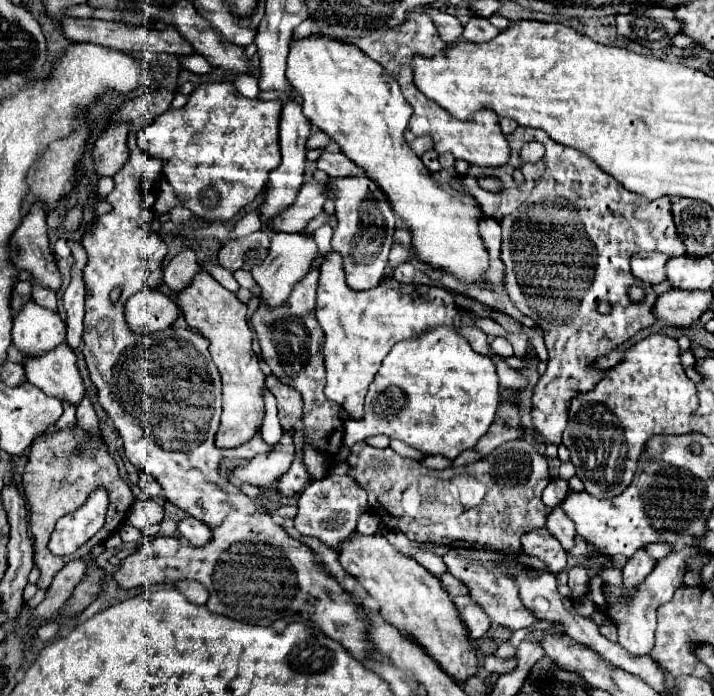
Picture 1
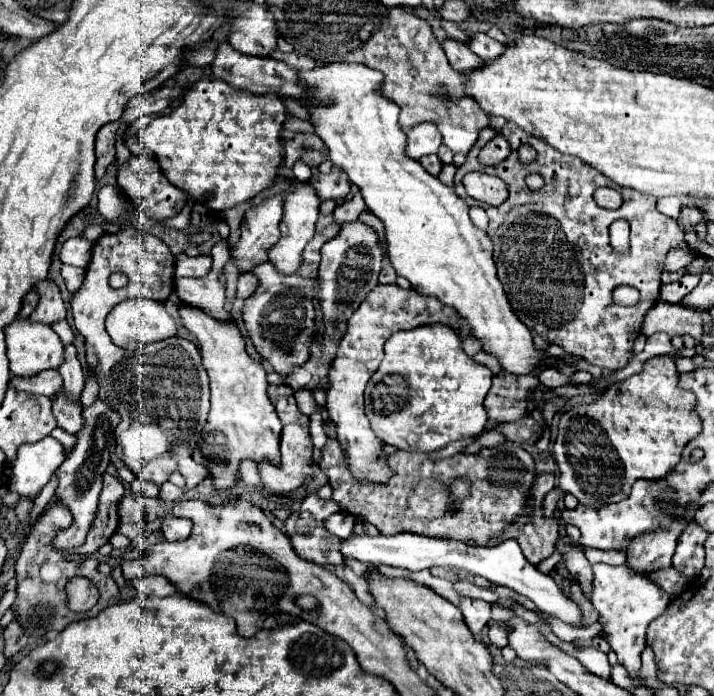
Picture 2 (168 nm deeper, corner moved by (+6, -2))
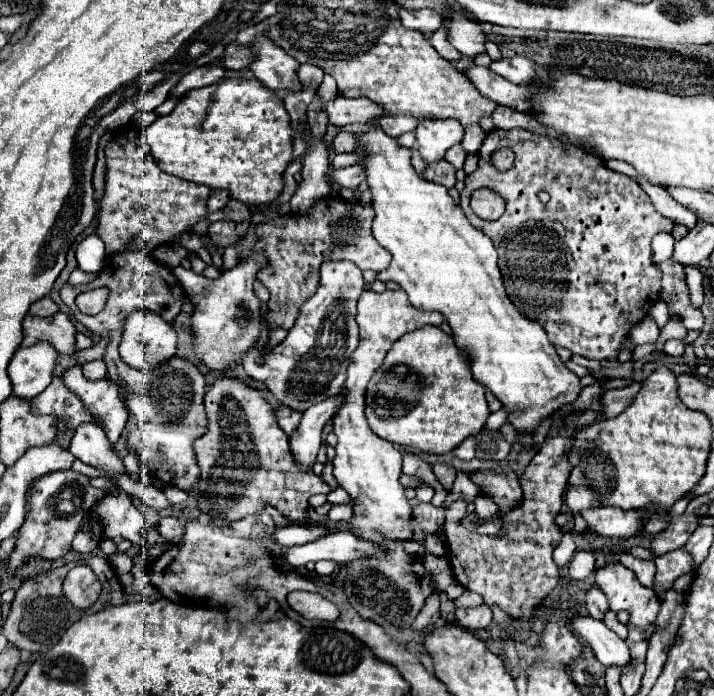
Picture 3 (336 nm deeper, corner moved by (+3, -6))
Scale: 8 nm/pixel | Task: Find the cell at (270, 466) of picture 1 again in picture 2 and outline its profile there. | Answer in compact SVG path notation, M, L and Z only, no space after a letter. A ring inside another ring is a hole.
M285 425L283 433L281 433L281 461L279 465L273 465L271 461L263 461L259 465L259 475L261 475L261 483L265 489L273 491L273 493L289 493L291 489L299 487L299 485L307 485L307 491L317 491L321 485L327 483L325 473L321 473L321 469L317 465L313 465L313 443L309 437L309 429L299 427L299 425Z

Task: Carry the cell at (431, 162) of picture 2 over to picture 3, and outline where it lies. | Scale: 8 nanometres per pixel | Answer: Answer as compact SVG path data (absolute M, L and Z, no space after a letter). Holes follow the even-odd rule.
M436 161L436 163L430 163L426 167L426 171L422 173L424 179L432 181L432 183L438 183L438 185L444 185L446 189L452 189L454 183L456 183L456 169L448 163L448 161Z

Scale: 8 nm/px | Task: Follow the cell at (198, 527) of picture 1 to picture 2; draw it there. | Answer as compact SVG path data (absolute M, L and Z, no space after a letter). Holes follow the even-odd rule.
M167 517L161 525L167 541L185 541L191 535L191 521L181 517Z

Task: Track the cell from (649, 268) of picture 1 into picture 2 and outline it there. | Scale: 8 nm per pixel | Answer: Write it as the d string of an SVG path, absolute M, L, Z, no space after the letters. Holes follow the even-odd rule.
M689 247L685 251L671 249L661 263L661 271L679 271L685 267L685 263L689 263Z

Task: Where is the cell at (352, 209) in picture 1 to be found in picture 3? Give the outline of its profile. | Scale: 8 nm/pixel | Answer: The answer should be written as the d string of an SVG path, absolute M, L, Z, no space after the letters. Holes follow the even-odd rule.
M330 261L320 269L320 287L312 299L302 303L300 315L288 337L270 351L260 347L244 355L244 371L262 383L278 403L306 411L312 403L328 399L342 391L352 351L358 347L356 301L366 289L362 271L348 261Z

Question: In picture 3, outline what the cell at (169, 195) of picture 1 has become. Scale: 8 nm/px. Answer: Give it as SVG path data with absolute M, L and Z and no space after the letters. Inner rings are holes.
M112 135L106 149L106 187L100 197L100 219L96 235L104 239L106 255L120 251L152 253L156 247L170 243L176 235L190 231L198 221L208 217L206 203L210 189L182 181L156 167L152 153L140 135Z

